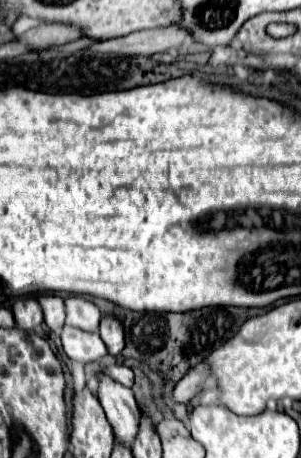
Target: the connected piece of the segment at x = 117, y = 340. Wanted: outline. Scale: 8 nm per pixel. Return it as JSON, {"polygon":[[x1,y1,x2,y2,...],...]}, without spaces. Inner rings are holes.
{"polygon":[[103,317,101,319,101,339,107,345,107,351,111,355,119,355,125,347,125,335,123,335,123,325,113,319,113,317]]}

